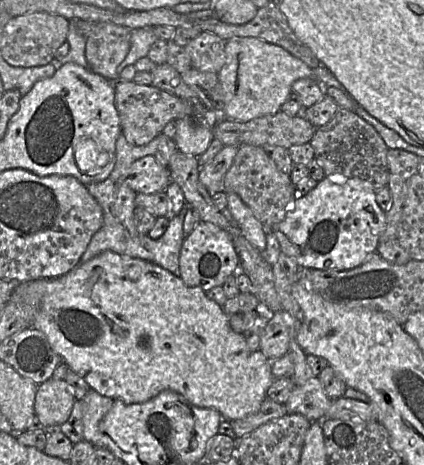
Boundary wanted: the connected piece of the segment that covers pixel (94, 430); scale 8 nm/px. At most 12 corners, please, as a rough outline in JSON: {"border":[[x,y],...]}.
{"border":[[91,389],[79,400],[83,437],[104,447],[99,424],[114,399]]}

